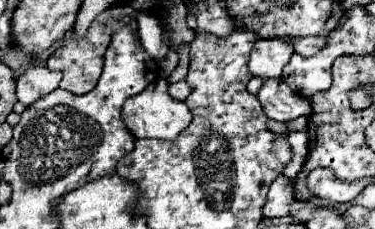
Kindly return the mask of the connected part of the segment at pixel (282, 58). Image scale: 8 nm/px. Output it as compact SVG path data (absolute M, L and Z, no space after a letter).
M257 35L255 45L251 49L249 71L263 79L281 77L281 71L289 63L289 57L293 55L293 51L295 49L289 41L283 41L279 37Z

